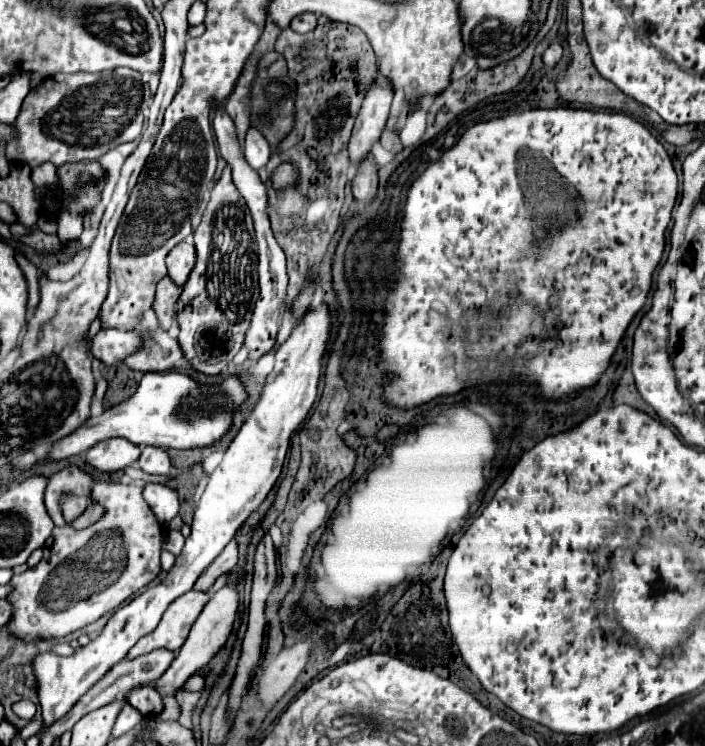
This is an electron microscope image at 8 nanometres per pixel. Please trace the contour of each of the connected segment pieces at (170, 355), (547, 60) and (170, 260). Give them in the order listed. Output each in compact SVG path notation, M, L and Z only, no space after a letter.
M139 328L143 332L143 336L147 338L145 350L139 354L133 354L125 360L125 364L137 372L165 372L171 370L175 366L175 362L179 362L185 354L181 354L181 346L175 338L171 338L165 330L155 330L155 332L147 332L143 328Z
M554 41L545 52L543 52L543 63L547 67L552 67L561 60L563 56L563 46L559 42Z
M183 240L167 256L167 270L171 280L177 284L185 284L193 266L195 266L195 246L191 240Z

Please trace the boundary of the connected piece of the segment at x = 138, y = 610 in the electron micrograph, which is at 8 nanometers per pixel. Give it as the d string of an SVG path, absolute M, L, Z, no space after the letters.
M321 302L319 306L311 308L307 314L301 316L297 326L293 328L293 334L277 350L275 368L267 376L263 394L255 404L251 416L227 448L225 458L209 476L205 492L197 502L195 518L191 522L191 536L185 540L183 552L177 556L177 562L169 570L167 578L157 586L147 588L121 610L117 610L105 624L103 632L91 644L77 650L73 656L65 658L57 654L39 654L33 660L33 670L39 682L43 722L47 726L63 718L65 712L69 712L71 706L93 684L97 684L115 664L119 664L127 656L127 652L137 644L139 638L157 628L167 606L193 588L201 572L223 552L223 548L233 540L235 532L243 526L243 522L263 504L281 474L293 432L301 426L317 400L321 366L327 354L327 344L331 340L331 330L331 310L325 302Z

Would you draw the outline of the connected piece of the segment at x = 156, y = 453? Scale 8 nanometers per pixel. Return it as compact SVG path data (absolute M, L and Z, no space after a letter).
M145 446L139 458L139 464L147 474L163 474L163 476L171 474L171 458L163 448Z

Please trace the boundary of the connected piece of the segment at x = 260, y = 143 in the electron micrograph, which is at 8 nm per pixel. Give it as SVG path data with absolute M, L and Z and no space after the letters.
M251 126L247 132L247 138L245 138L245 158L247 158L249 166L259 170L269 162L269 156L271 156L269 142L257 128Z

